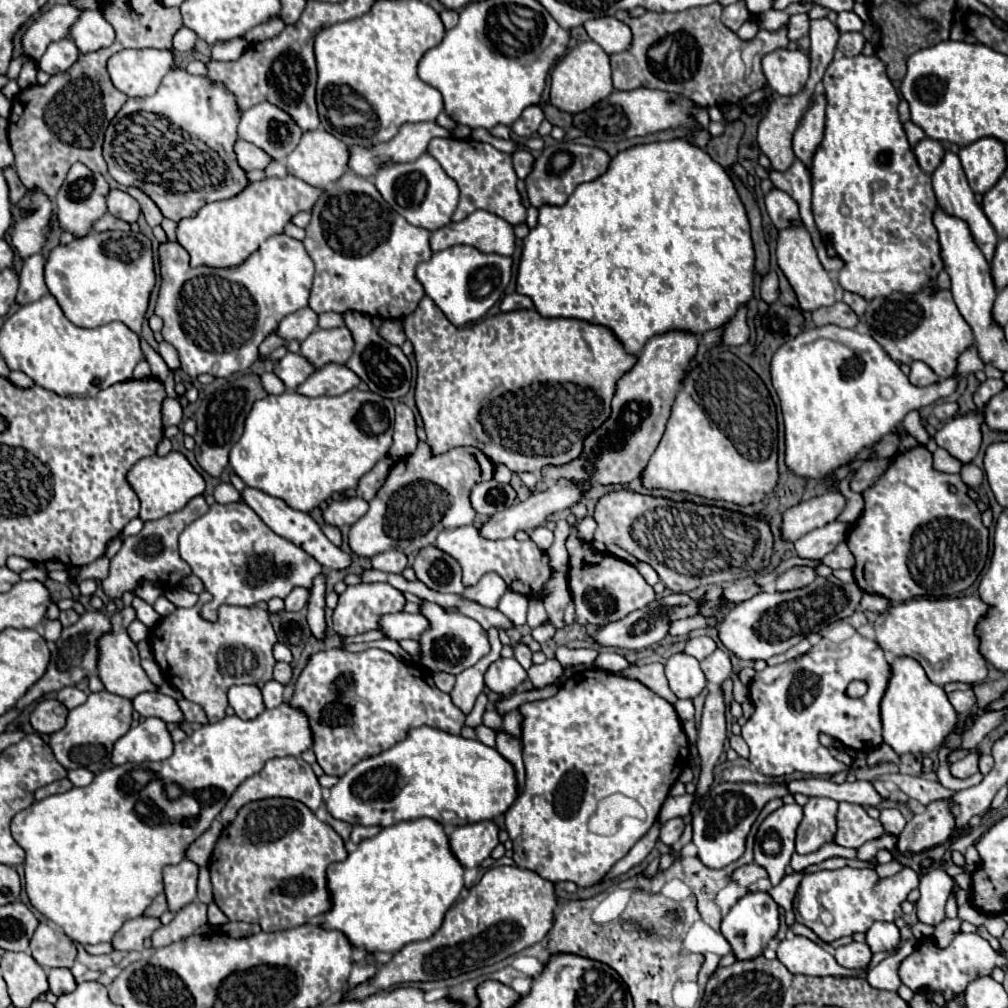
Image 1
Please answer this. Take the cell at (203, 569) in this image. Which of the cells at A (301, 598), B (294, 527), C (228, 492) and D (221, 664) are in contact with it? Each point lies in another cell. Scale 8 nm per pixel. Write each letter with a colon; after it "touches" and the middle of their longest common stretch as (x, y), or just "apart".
A: touches (296, 587)
B: touches (281, 535)
C: touches (227, 503)
D: touches (240, 605)

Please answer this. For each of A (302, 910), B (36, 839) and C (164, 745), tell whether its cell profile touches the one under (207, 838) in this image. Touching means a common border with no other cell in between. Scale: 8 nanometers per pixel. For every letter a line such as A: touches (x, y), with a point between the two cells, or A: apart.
A: touches (214, 846)
B: touches (199, 837)
C: apart

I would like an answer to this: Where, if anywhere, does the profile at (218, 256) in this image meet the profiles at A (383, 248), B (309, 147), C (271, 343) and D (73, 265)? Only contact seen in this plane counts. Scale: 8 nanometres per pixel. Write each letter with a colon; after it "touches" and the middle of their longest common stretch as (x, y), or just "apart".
A: touches (318, 199)
B: touches (306, 181)
C: apart
D: apart

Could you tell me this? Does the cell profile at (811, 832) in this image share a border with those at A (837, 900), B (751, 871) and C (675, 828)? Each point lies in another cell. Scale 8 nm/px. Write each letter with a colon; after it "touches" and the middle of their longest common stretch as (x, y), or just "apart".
A: apart
B: apart
C: apart

